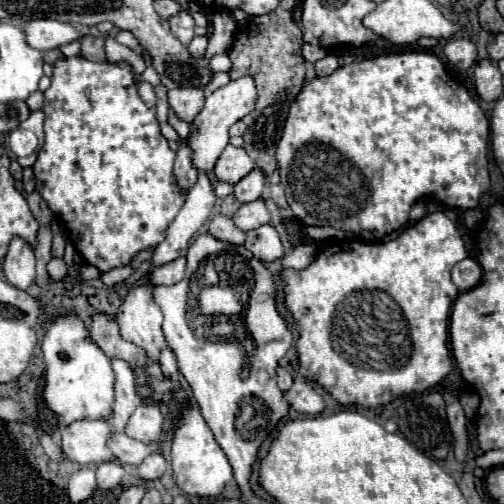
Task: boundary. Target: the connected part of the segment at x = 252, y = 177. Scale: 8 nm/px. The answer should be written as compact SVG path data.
M253 169L247 177L243 177L237 185L235 185L235 197L239 203L251 203L255 199L259 199L263 195L263 187L265 187L265 175L259 169Z

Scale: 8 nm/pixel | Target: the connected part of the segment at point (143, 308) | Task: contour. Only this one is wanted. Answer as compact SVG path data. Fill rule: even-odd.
M145 277L145 283L131 287L115 313L121 337L145 349L149 361L157 361L161 349L167 345L161 331L163 315L153 299L153 289L153 283Z

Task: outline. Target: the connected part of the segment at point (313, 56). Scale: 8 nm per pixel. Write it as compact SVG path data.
M309 43L303 45L301 53L303 53L303 59L311 61L311 63L315 63L315 61L319 61L319 59L323 59L327 55L327 51L323 47L315 47L315 45L309 45Z

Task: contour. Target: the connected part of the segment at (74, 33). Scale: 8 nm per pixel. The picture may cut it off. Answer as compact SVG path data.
M33 19L31 23L23 23L23 31L27 35L27 43L37 51L57 49L63 43L83 37L73 25L59 23L55 19Z

